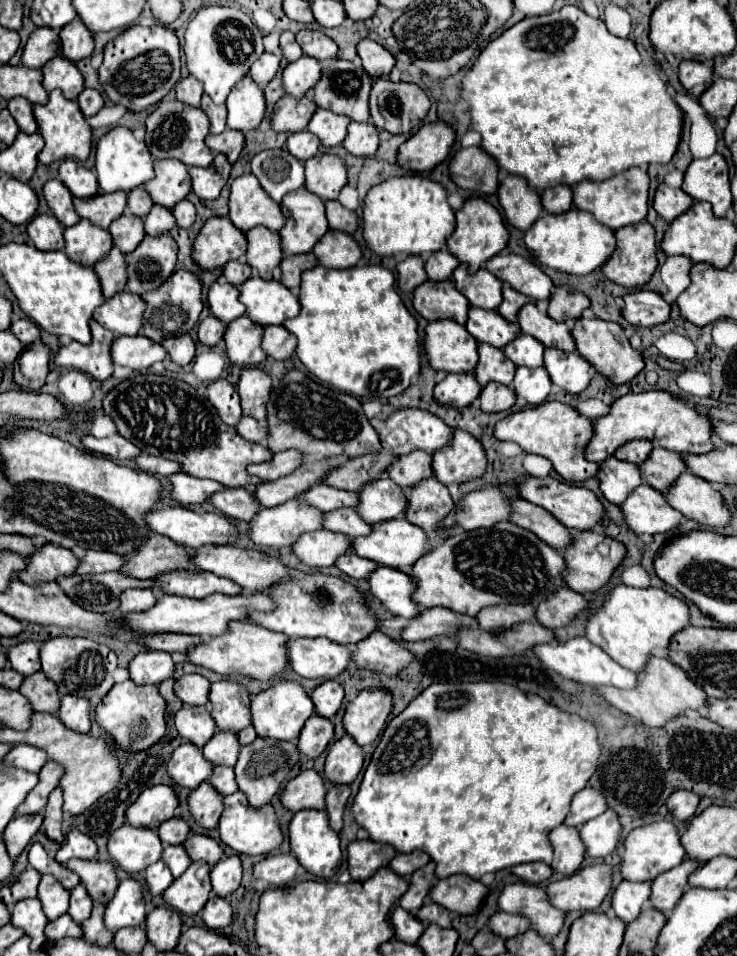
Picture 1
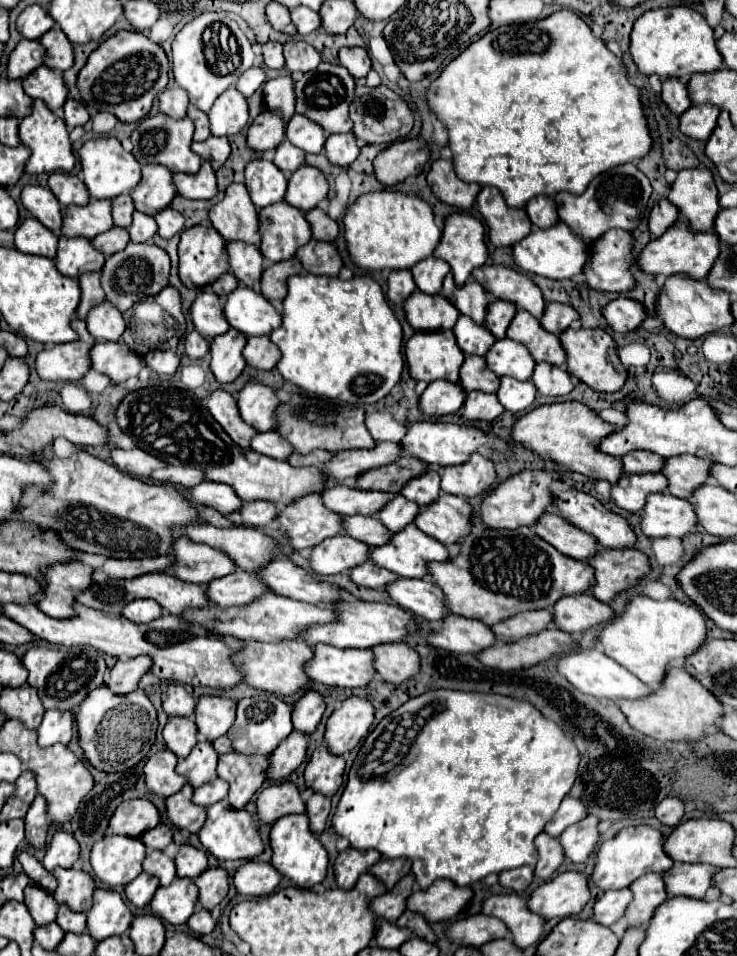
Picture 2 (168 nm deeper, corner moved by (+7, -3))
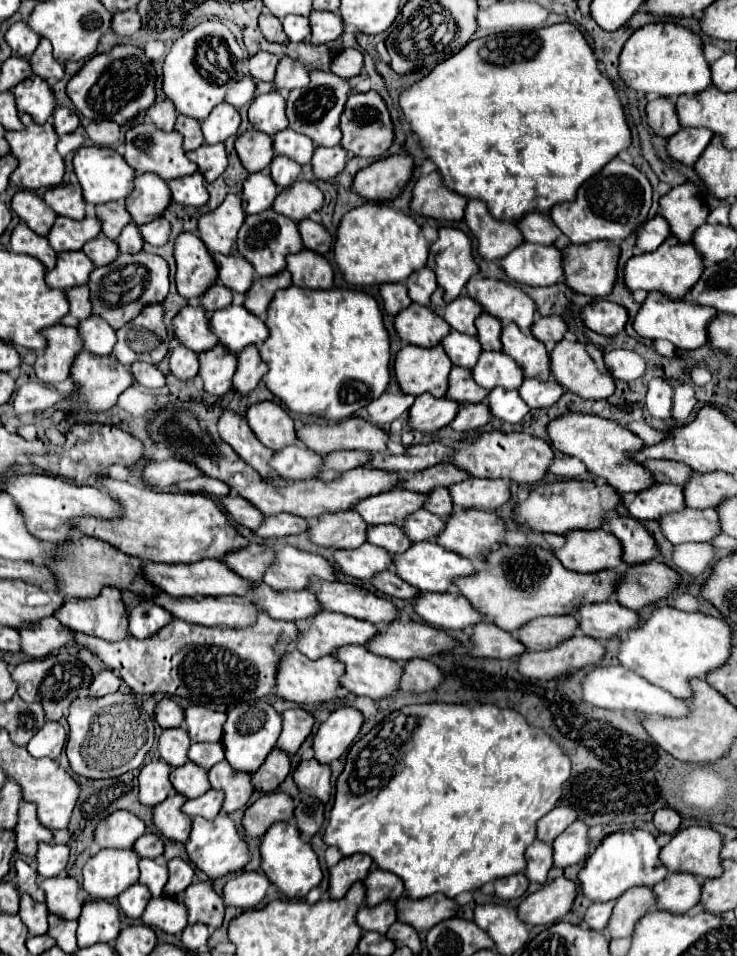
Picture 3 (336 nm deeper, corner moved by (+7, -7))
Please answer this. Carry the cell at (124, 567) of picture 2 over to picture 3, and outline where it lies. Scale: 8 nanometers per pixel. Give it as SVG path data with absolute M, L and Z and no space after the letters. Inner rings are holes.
M203 559L191 565L167 565L167 563L145 563L145 575L149 581L153 581L161 591L173 595L173 597L195 597L195 595L249 595L251 581L245 581L243 577L237 577L223 561L215 559Z

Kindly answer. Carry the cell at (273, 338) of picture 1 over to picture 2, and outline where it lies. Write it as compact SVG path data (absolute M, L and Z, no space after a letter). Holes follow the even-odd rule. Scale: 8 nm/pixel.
M269 335L265 337L249 337L247 345L243 349L243 357L247 365L257 367L257 369L273 369L281 357L281 351L269 341Z

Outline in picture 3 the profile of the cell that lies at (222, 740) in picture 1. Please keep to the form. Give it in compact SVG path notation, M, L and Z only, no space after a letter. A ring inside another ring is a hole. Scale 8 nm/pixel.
M185 763L183 767L173 769L169 779L171 779L171 785L175 787L175 791L187 799L195 799L211 789L207 771L195 763Z

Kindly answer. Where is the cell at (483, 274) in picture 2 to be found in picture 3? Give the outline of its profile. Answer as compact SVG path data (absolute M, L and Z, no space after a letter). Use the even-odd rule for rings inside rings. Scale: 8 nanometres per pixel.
M473 277L467 283L467 295L501 323L515 323L523 331L533 325L535 303L513 283Z

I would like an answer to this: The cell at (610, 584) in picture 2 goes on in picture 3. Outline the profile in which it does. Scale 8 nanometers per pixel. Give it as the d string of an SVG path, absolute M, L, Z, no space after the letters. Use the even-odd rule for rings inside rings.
M647 561L641 565L633 565L623 575L617 587L617 601L633 611L639 611L645 605L667 599L679 583L679 573L665 563Z

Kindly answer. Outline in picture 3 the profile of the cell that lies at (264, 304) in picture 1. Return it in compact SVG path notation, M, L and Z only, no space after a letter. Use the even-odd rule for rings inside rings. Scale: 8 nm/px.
M229 305L213 313L209 329L217 337L219 345L235 355L247 345L261 345L269 337L267 325L241 305Z

